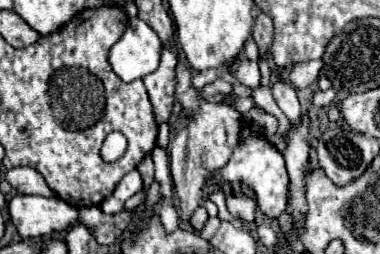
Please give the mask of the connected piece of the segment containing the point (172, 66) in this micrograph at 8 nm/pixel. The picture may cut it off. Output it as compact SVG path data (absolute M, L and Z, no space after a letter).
M162 47L160 51L160 67L144 77L146 91L150 95L150 103L154 107L154 117L158 123L166 123L172 115L174 105L174 89L176 89L176 53L170 47Z

